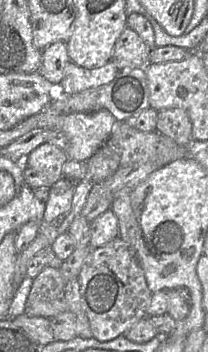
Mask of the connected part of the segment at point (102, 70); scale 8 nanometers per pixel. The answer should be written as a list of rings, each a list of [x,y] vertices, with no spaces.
[[[112,61],[92,69],[69,62],[65,67],[60,85],[66,94],[79,93],[110,83],[119,72],[120,70]]]

